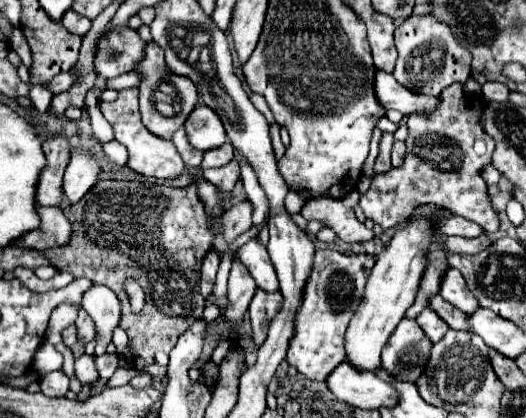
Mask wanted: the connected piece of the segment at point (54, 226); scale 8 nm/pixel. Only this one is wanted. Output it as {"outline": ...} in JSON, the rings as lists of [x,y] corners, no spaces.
{"outline":[[[39,207],[39,217],[41,227],[21,239],[23,247],[49,249],[55,245],[65,245],[65,241],[69,241],[71,225],[59,207]]]}

